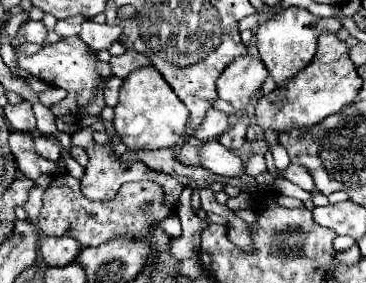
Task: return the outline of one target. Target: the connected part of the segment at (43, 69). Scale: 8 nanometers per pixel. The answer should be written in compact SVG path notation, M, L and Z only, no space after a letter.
M79 36L61 38L55 44L45 44L33 56L17 54L17 58L19 58L21 68L29 70L35 78L47 82L49 86L59 86L59 88L65 88L67 92L77 92L77 108L79 110L87 108L87 104L95 96L95 90L101 86L101 80L103 80L95 70L95 64L99 62L97 54L91 48L87 48L87 44Z

